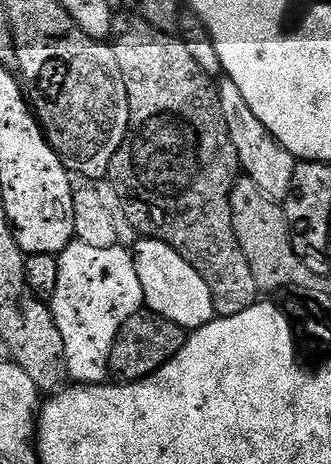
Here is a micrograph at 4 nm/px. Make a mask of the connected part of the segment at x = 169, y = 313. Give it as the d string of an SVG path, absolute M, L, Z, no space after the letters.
M138 239L131 248L135 262L135 274L139 274L139 286L143 286L145 295L144 307L155 314L163 314L163 318L171 318L180 328L196 330L215 318L211 289L207 282L187 262L187 258L180 256L167 242Z

